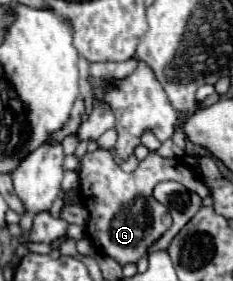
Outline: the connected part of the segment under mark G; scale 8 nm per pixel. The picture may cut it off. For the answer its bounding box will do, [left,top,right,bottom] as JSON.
[80,149,208,265]

